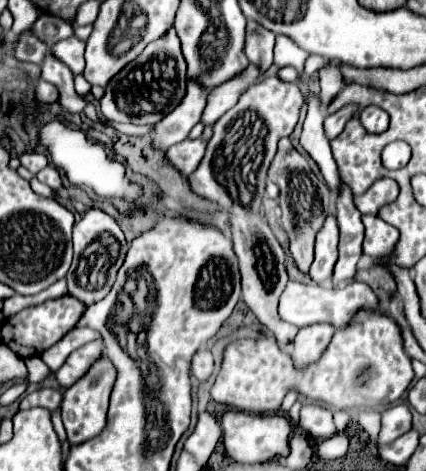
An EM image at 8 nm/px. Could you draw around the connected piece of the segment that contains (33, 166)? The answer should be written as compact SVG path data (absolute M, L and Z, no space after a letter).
M27 152L27 154L21 156L21 164L23 164L31 174L37 174L37 172L41 172L41 170L49 164L49 160L47 160L45 154L39 154L39 152Z

